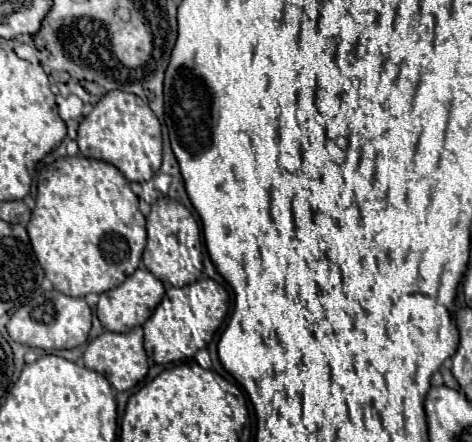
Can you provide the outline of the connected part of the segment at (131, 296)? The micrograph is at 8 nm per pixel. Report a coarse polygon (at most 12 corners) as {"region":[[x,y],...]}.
{"region":[[137,269],[99,295],[105,329],[127,333],[151,317],[163,283]]}

